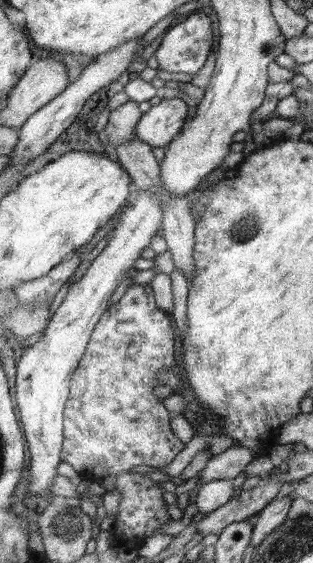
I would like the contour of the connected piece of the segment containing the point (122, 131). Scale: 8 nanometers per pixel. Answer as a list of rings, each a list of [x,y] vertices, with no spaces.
[[[131,100],[120,105],[117,109],[111,110],[110,113],[109,123],[103,132],[109,138],[109,145],[115,147],[134,137],[133,130],[141,119],[142,113],[138,103]]]

